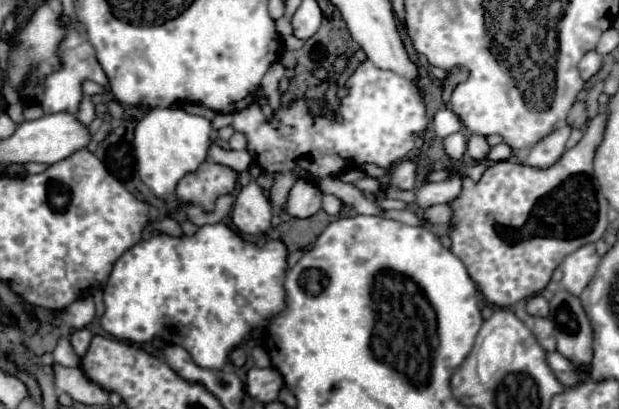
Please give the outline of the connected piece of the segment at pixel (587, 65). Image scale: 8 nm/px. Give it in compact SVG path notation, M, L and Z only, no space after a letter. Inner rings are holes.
M595 50L587 52L587 54L581 58L581 62L579 62L581 78L583 78L583 80L593 78L593 76L599 72L601 64L603 64L603 56L601 56L601 54L595 54Z

